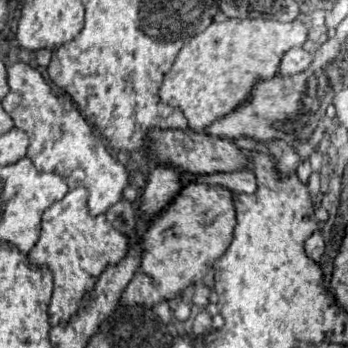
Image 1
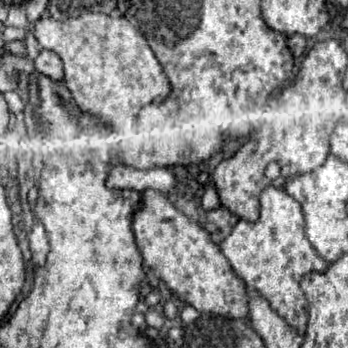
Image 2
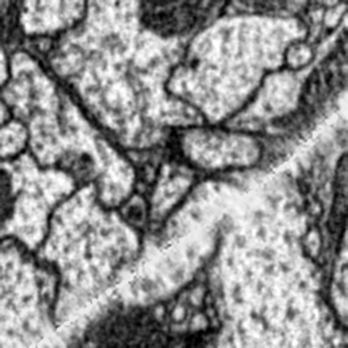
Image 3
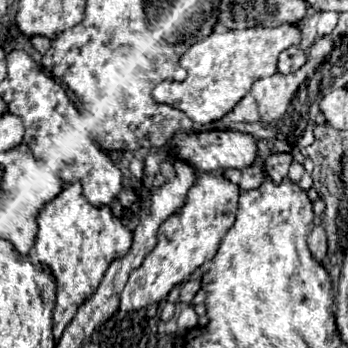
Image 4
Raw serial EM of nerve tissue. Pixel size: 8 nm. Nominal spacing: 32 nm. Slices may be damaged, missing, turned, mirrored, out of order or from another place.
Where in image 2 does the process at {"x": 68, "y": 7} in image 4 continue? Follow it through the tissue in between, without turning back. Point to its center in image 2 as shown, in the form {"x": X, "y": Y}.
{"x": 292, "y": 0}

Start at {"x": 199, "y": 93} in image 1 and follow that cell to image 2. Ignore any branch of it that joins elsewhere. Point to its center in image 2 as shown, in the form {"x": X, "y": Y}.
{"x": 111, "y": 71}

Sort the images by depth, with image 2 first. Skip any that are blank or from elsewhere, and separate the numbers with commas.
2, 1, 3, 4

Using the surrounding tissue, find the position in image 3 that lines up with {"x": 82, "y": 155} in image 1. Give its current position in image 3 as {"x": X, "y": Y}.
{"x": 86, "y": 149}

